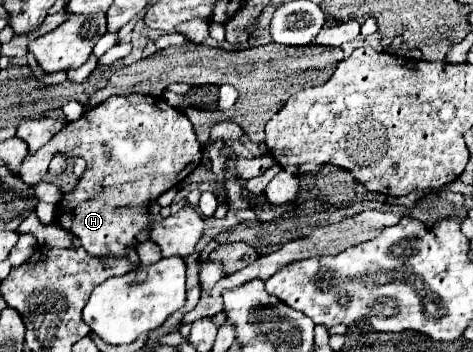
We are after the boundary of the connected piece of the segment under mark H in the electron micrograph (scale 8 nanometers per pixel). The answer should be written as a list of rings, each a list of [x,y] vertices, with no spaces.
[[[145,94],[113,96],[101,102],[97,108],[83,112],[79,120],[65,124],[65,128],[57,132],[39,152],[27,154],[27,158],[21,164],[19,176],[23,180],[43,180],[43,176],[47,174],[47,166],[57,152],[81,156],[85,158],[87,166],[73,192],[61,196],[57,206],[63,206],[63,212],[61,208],[57,208],[55,224],[77,236],[85,252],[97,258],[127,256],[131,248],[137,248],[139,244],[137,234],[151,226],[151,214],[149,214],[151,202],[155,202],[163,192],[167,192],[169,188],[179,184],[187,174],[191,174],[201,160],[201,144],[187,116],[169,106],[161,96],[145,96]]]

